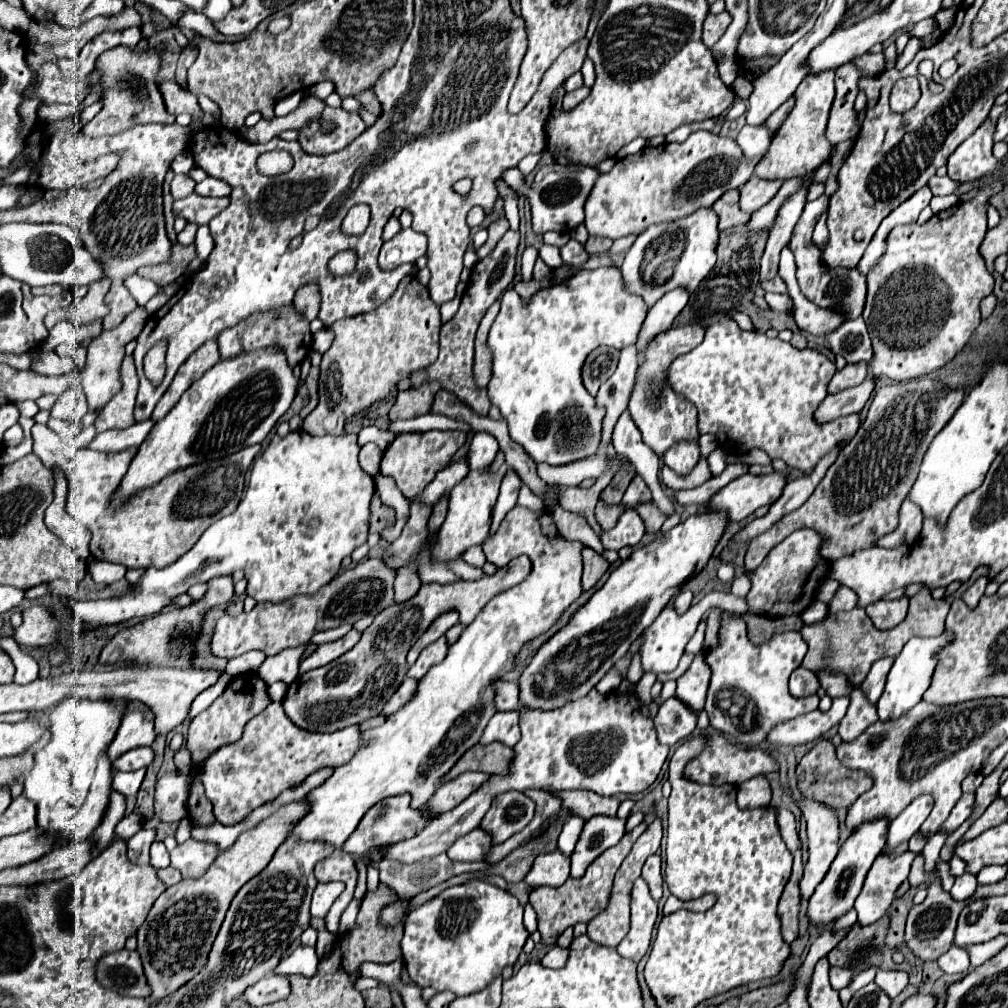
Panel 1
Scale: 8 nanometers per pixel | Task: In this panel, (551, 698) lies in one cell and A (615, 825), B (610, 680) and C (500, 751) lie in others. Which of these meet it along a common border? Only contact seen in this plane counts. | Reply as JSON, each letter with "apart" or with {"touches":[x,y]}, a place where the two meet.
{"A":"apart","B":{"touches":[603,675]},"C":"apart"}

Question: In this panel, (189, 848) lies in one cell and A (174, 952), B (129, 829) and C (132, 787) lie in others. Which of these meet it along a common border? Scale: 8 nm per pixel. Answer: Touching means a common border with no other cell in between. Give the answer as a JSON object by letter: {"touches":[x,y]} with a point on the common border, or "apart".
{"A":{"touches":[206,868]},"B":"apart","C":"apart"}

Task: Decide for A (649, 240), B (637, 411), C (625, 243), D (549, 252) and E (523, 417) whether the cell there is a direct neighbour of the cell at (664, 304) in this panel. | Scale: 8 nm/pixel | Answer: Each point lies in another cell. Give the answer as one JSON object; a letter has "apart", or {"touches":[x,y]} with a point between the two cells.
{"A":{"touches":[672,290]},"B":{"touches":[655,337]},"C":"apart","D":"apart","E":{"touches":[641,325]}}

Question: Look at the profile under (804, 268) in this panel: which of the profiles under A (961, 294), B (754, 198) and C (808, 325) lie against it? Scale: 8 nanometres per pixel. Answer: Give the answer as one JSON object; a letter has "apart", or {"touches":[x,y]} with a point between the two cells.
{"A":{"touches":[865,296]},"B":"apart","C":{"touches":[836,310]}}

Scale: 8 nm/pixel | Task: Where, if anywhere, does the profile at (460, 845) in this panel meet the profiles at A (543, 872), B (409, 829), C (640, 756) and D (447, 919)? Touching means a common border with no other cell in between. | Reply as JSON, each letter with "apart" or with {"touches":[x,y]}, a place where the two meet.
{"A":"apart","B":"apart","C":{"touches":[459,837]},"D":"apart"}

